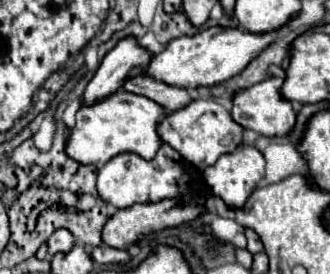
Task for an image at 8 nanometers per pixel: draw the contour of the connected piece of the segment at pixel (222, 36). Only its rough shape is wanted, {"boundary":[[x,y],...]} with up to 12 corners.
{"boundary":[[275,32],[173,38],[145,76],[195,90],[239,74]]}

